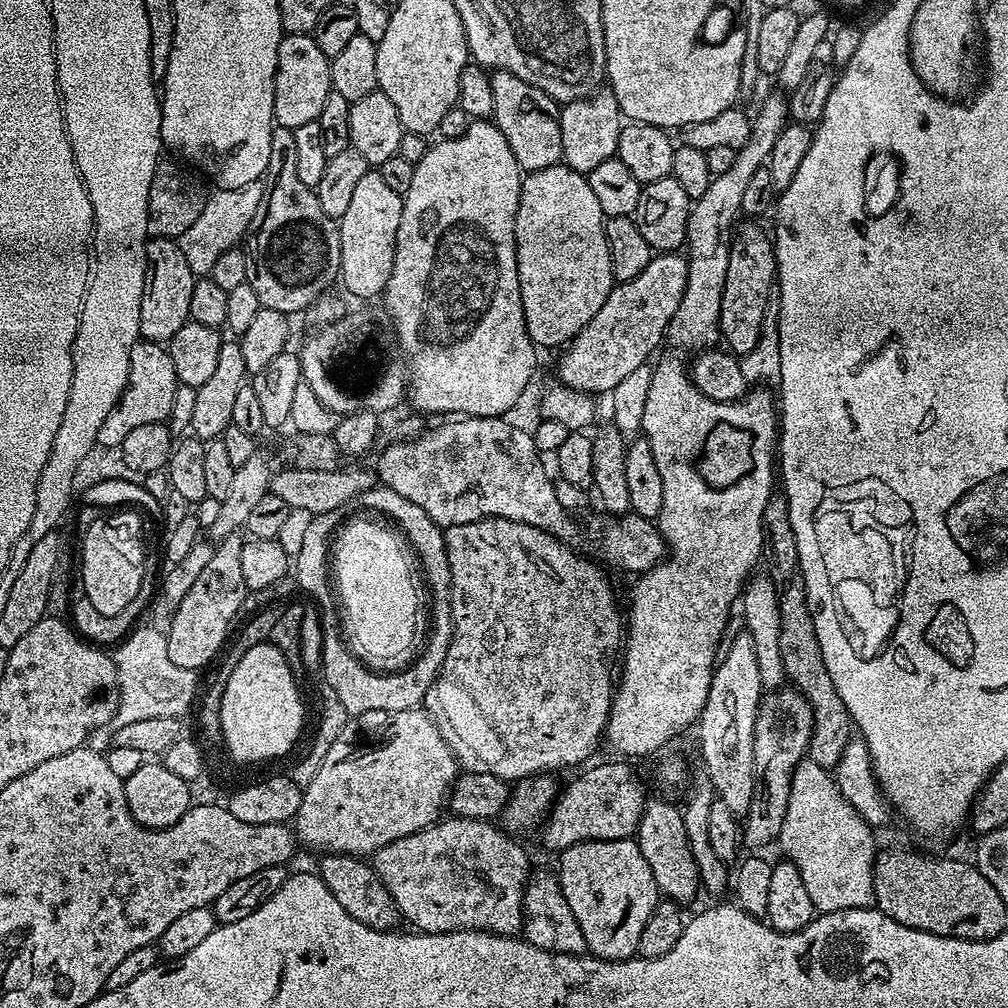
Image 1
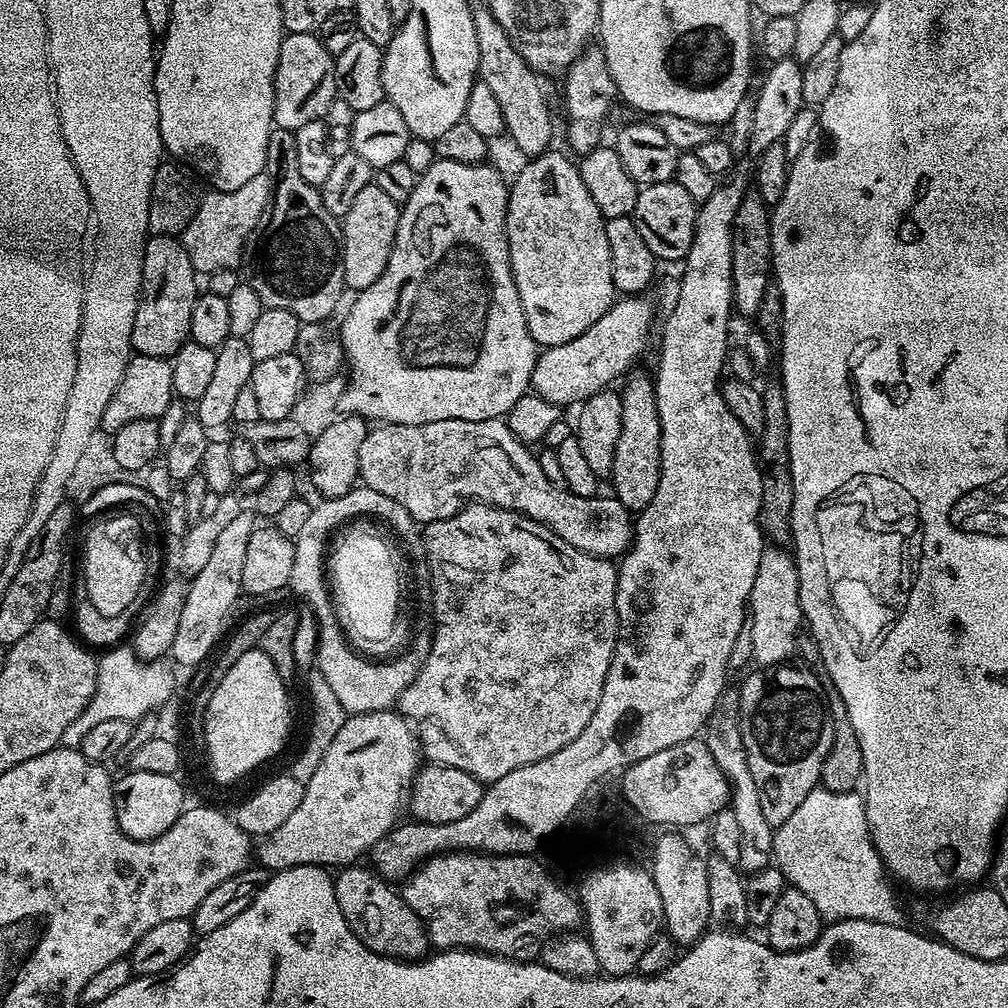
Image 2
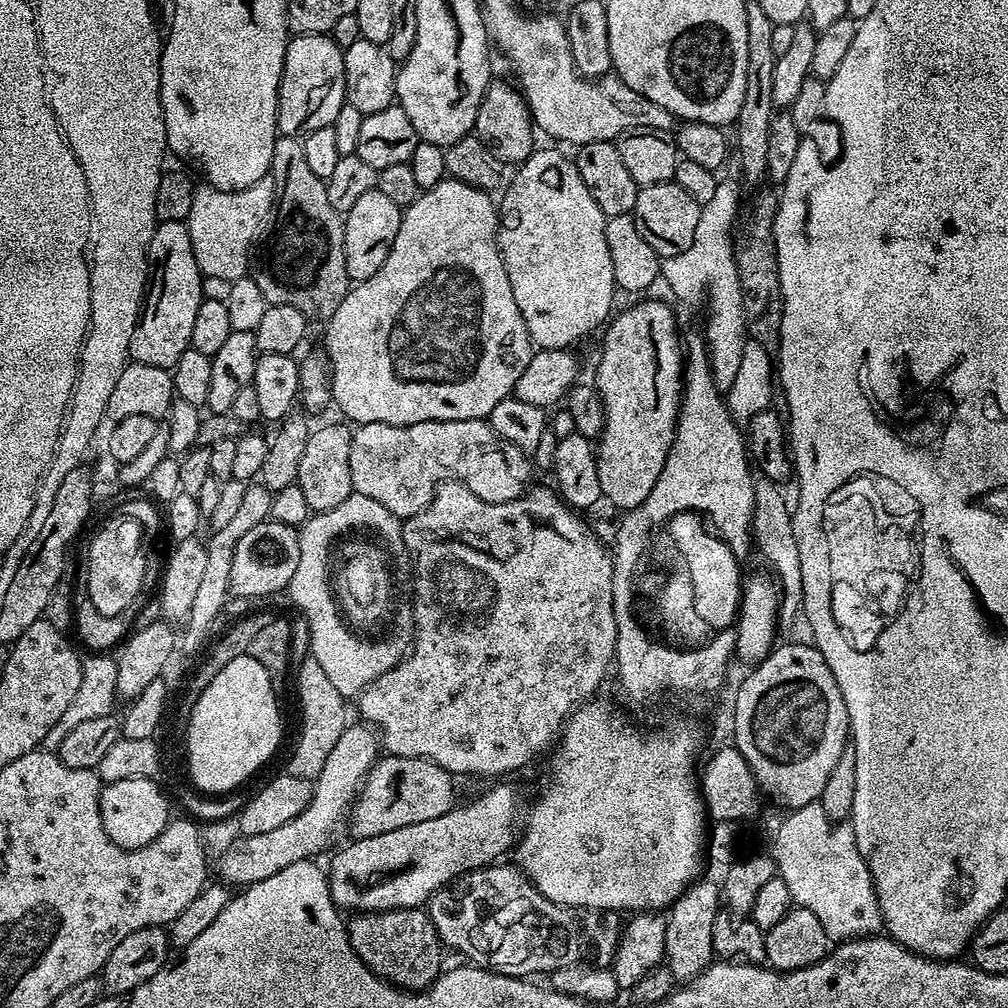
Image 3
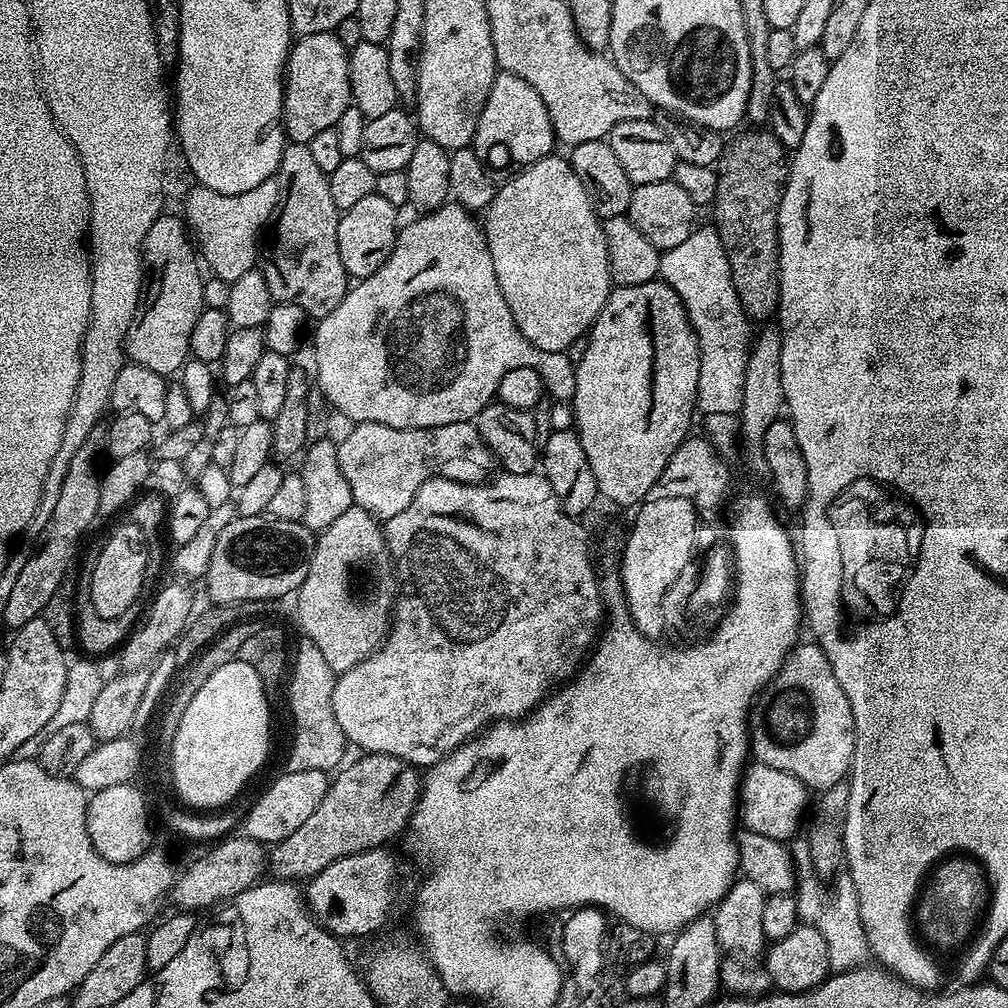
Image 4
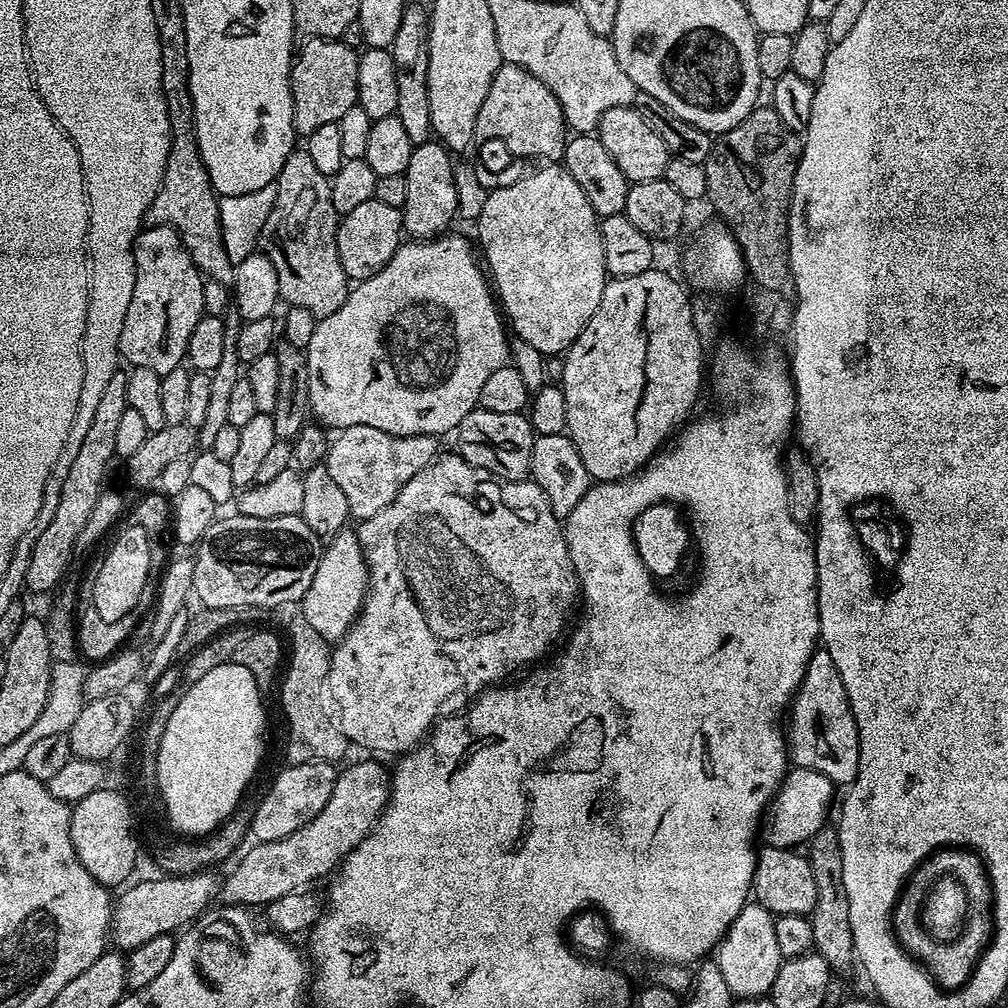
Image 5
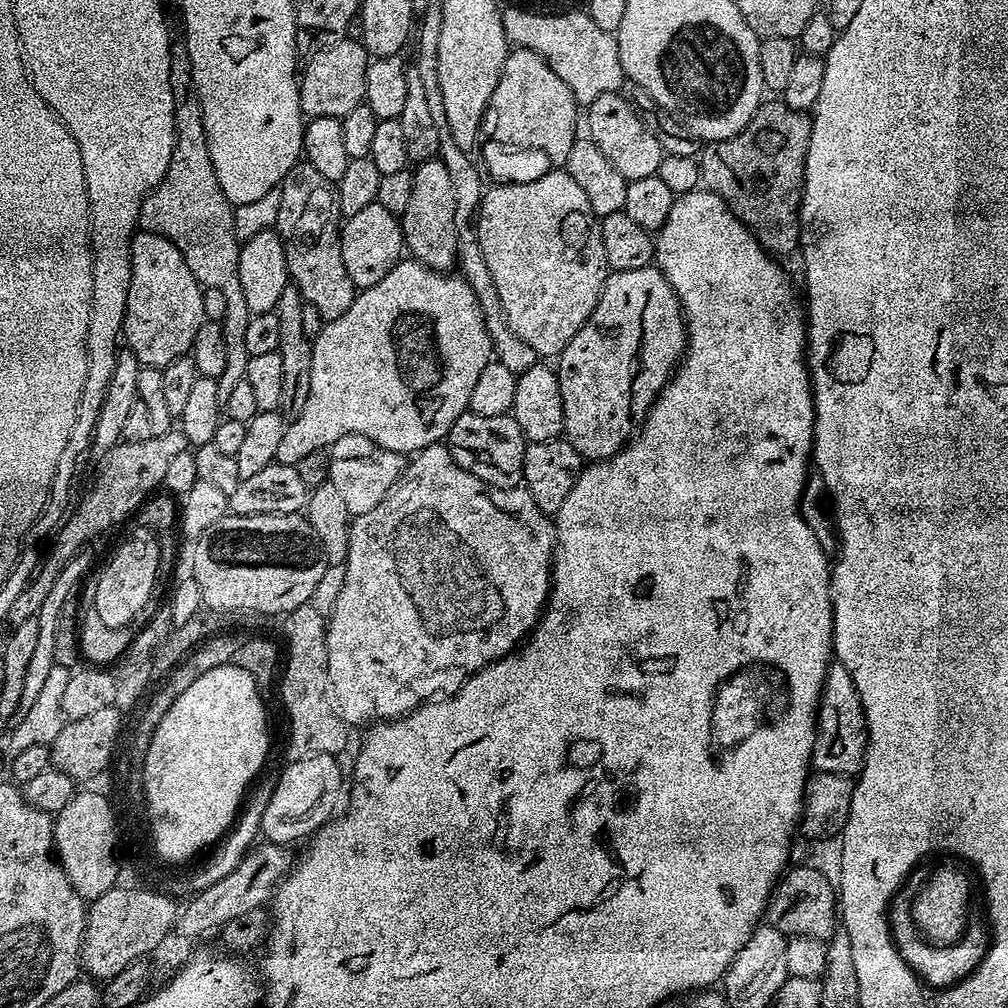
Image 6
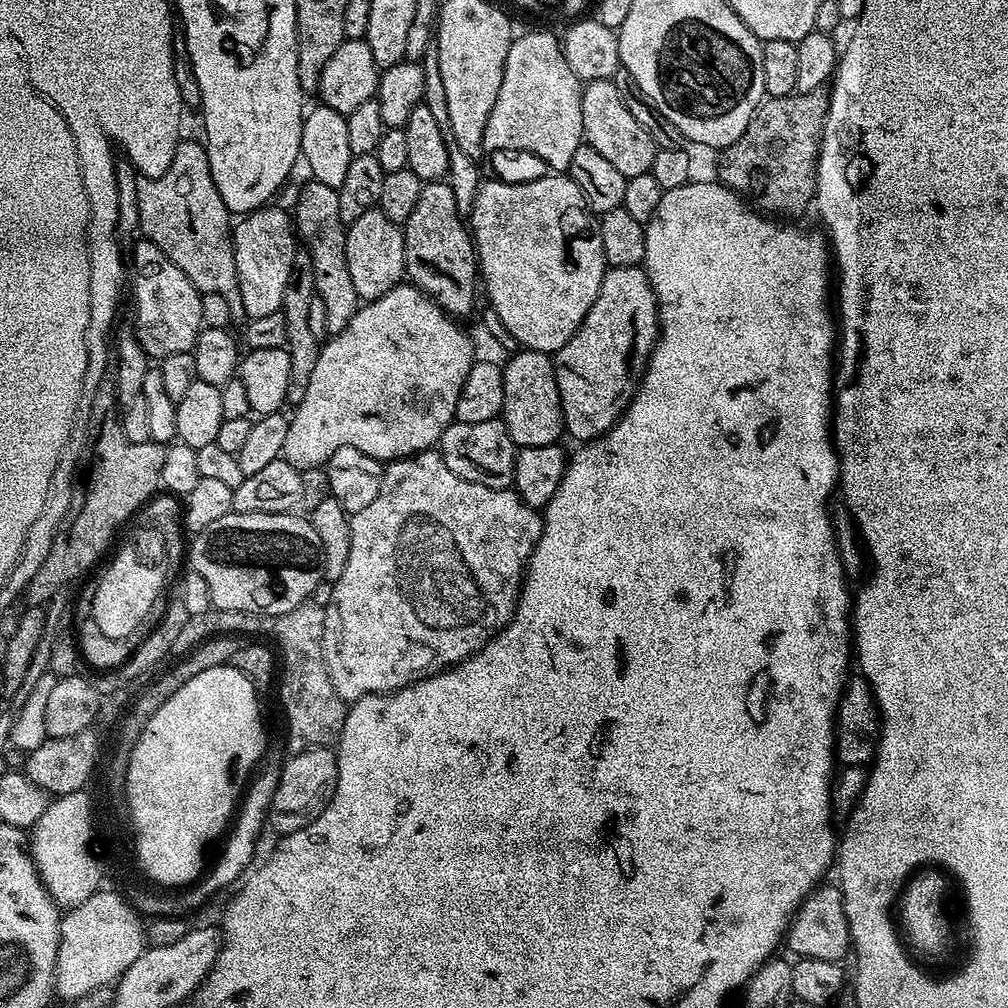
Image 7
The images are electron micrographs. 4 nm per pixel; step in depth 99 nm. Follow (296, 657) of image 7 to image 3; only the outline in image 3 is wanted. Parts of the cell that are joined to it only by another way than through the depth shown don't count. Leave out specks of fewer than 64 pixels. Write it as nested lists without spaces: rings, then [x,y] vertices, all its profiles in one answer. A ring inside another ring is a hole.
[[[311,654],[305,655],[300,669],[295,669],[296,696],[300,699],[300,737],[296,740],[296,749],[288,760],[287,775],[297,776],[303,780],[312,782],[318,774],[322,774],[322,766],[326,766],[326,757],[330,750],[342,738],[345,728],[350,723],[348,712],[344,709],[346,698],[338,694],[338,689],[330,683],[330,677],[322,671],[322,666]]]

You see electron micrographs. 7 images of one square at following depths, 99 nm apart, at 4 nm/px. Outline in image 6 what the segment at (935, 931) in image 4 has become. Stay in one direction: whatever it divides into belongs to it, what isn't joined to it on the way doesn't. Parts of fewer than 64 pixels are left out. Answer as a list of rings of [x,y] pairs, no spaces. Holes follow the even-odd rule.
[[[922,868],[913,869],[909,873],[907,881],[897,889],[896,895],[889,904],[888,926],[899,956],[910,966],[917,979],[920,979],[927,987],[939,990],[959,984],[984,960],[990,943],[990,932],[986,926],[984,928],[982,923],[972,920],[967,923],[956,943],[950,946],[936,946],[927,941],[919,932],[911,913],[912,900],[921,890],[927,875],[927,871],[922,871]]]

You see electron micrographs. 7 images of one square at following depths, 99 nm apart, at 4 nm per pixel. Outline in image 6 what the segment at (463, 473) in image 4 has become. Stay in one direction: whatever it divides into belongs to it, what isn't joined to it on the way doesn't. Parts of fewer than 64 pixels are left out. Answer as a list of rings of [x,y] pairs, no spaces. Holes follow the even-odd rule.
[[[350,434],[346,438],[338,438],[328,454],[328,478],[327,483],[332,484],[339,491],[340,497],[344,499],[346,510],[355,518],[366,514],[366,510],[374,510],[382,498],[394,486],[394,482],[404,472],[405,457],[394,450],[386,450],[370,438]]]

